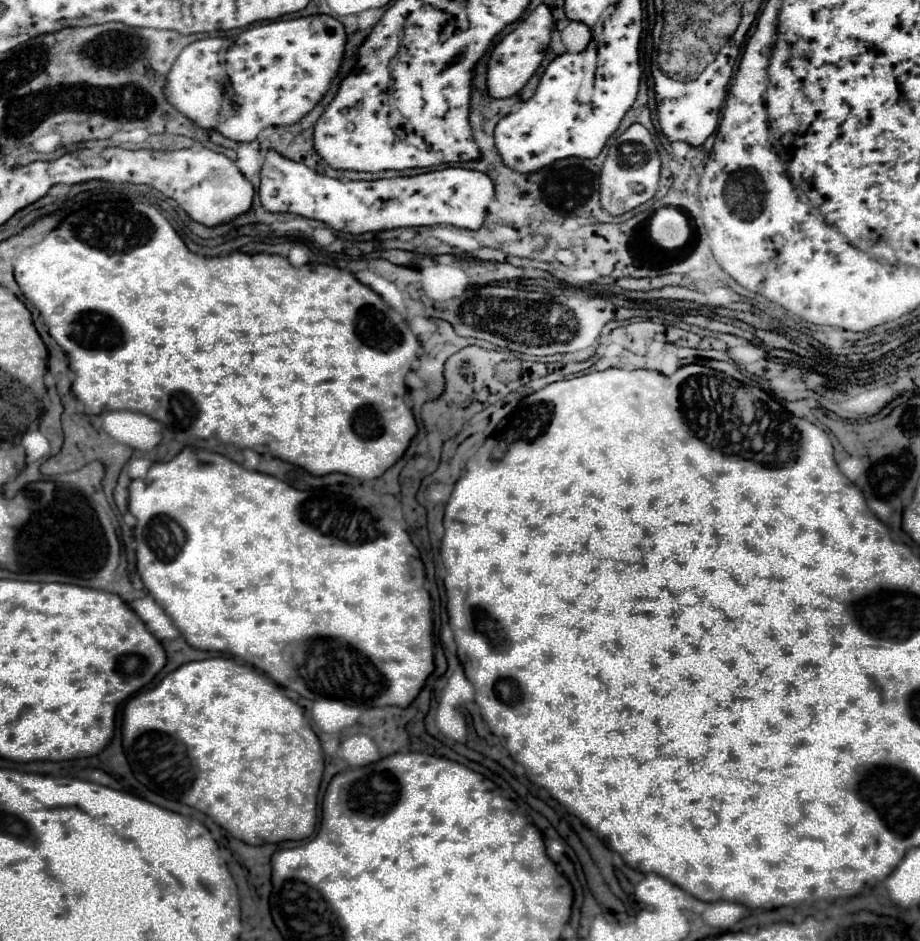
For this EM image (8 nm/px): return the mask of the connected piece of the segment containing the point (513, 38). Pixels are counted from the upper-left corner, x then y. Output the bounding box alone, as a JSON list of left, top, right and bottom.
[488,5,552,99]

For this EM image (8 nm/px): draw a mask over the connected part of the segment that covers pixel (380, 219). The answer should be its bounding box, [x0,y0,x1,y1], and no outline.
[260,149,494,233]

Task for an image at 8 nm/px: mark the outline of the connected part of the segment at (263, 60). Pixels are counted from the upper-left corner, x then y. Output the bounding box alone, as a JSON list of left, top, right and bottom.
[166,15,346,143]

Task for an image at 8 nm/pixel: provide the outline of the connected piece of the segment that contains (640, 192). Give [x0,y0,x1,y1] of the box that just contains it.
[600,125,660,215]

